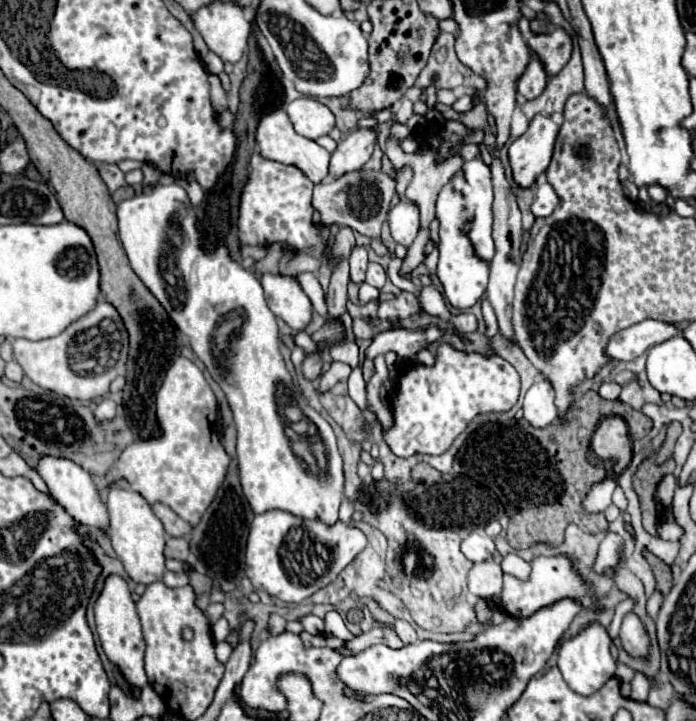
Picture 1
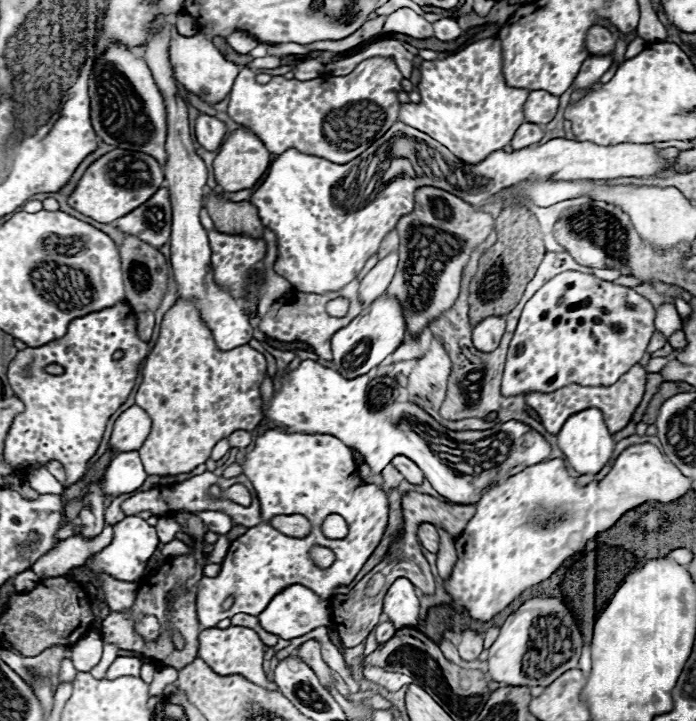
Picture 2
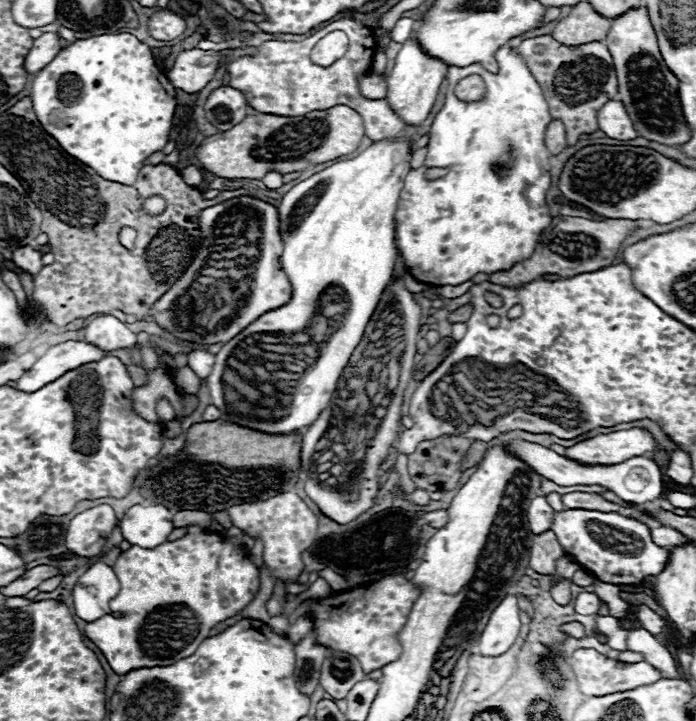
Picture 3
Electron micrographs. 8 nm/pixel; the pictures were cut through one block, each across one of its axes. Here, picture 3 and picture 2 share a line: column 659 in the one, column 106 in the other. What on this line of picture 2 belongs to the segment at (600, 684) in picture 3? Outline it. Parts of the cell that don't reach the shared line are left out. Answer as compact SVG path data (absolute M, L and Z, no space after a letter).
M118 656L106 672L106 680L116 680L118 676L138 676L142 660L136 656Z

